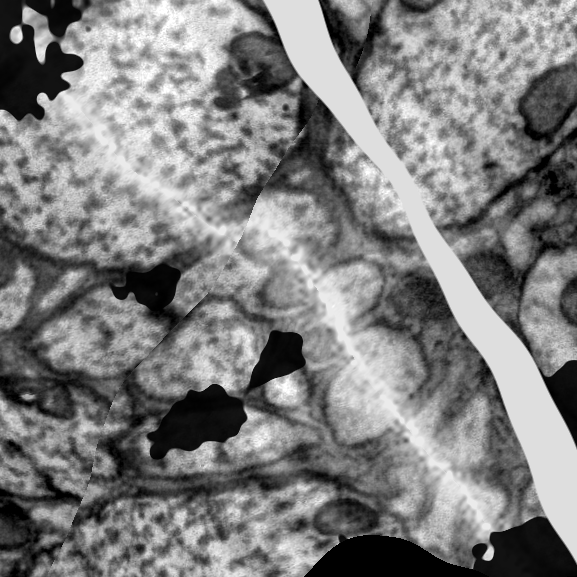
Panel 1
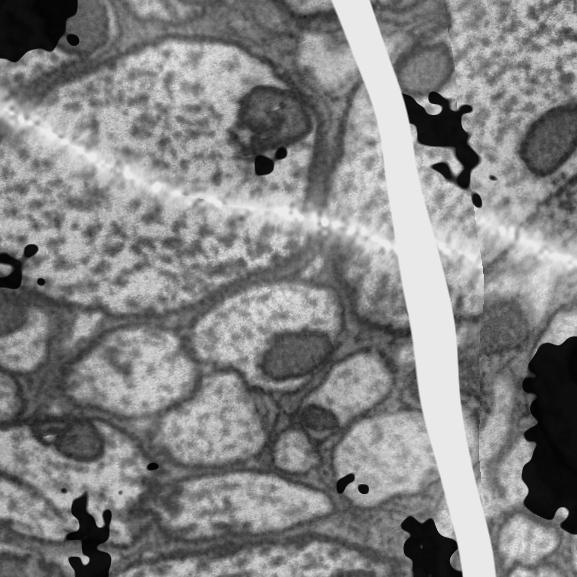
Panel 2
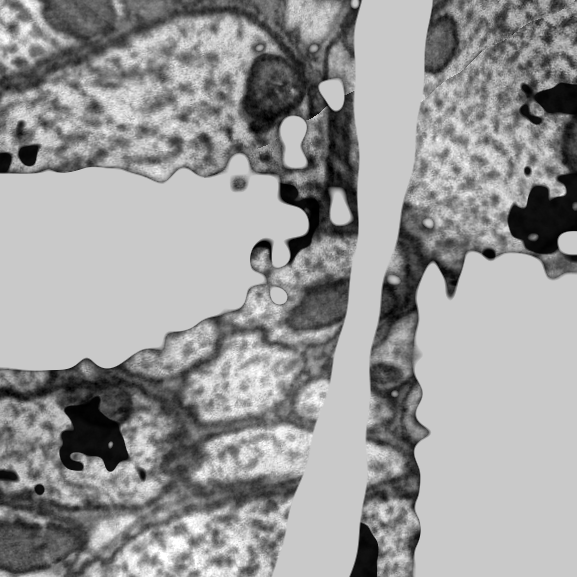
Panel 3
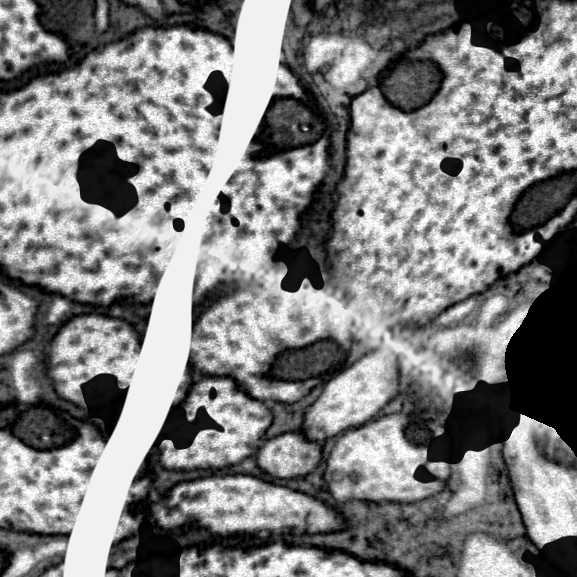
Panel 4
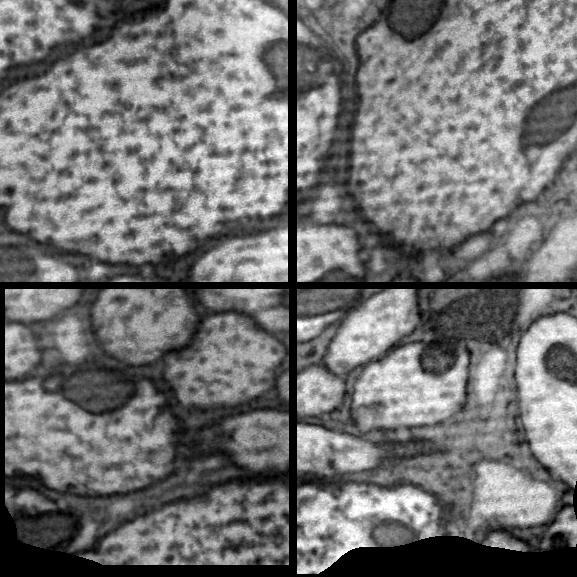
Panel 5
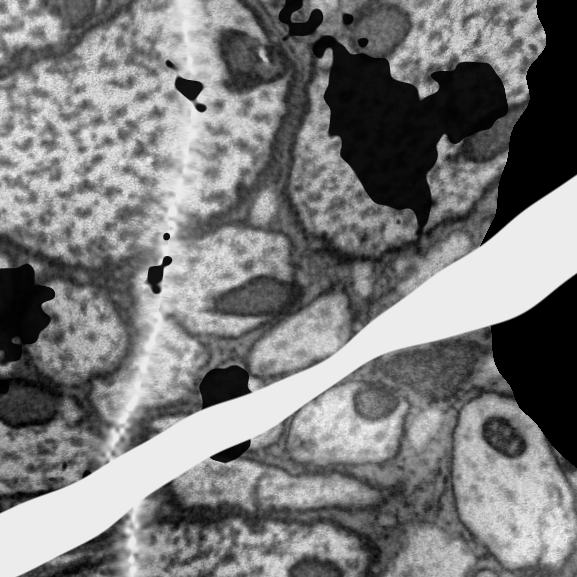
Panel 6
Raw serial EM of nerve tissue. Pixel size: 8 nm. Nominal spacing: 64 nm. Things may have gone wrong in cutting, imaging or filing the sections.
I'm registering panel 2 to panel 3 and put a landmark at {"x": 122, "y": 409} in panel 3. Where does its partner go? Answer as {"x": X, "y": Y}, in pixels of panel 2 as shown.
{"x": 104, "y": 444}

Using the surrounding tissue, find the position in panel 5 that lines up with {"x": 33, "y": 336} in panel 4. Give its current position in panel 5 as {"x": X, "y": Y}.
{"x": 73, "y": 300}

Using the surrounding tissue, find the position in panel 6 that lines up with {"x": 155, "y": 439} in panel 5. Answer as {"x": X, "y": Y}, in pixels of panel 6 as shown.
{"x": 63, "y": 452}

